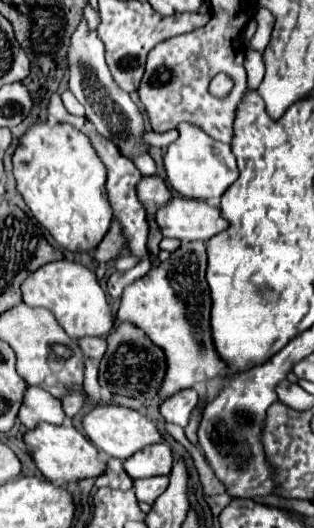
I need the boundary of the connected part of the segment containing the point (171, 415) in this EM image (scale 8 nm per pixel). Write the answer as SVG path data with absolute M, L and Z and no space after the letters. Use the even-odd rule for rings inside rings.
M184 389L160 405L160 415L168 423L176 423L180 427L186 427L196 403L198 403L198 393L194 389Z

